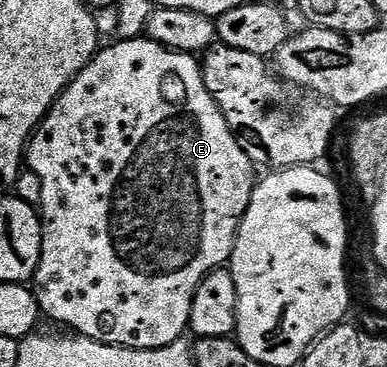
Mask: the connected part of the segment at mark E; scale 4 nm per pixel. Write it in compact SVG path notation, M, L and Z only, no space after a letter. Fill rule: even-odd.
M140 37L115 41L112 47L104 46L77 73L77 77L57 97L49 113L36 127L25 152L25 163L41 177L41 218L43 220L43 244L41 261L35 271L33 290L39 310L55 323L72 327L76 336L108 343L114 347L132 347L152 351L180 342L183 331L188 330L193 309L193 297L201 281L211 271L220 270L230 260L235 247L235 235L239 222L247 211L252 193L255 192L256 164L243 152L243 146L229 129L221 109L213 101L209 89L205 89L203 68L194 55L171 51L152 39Z

